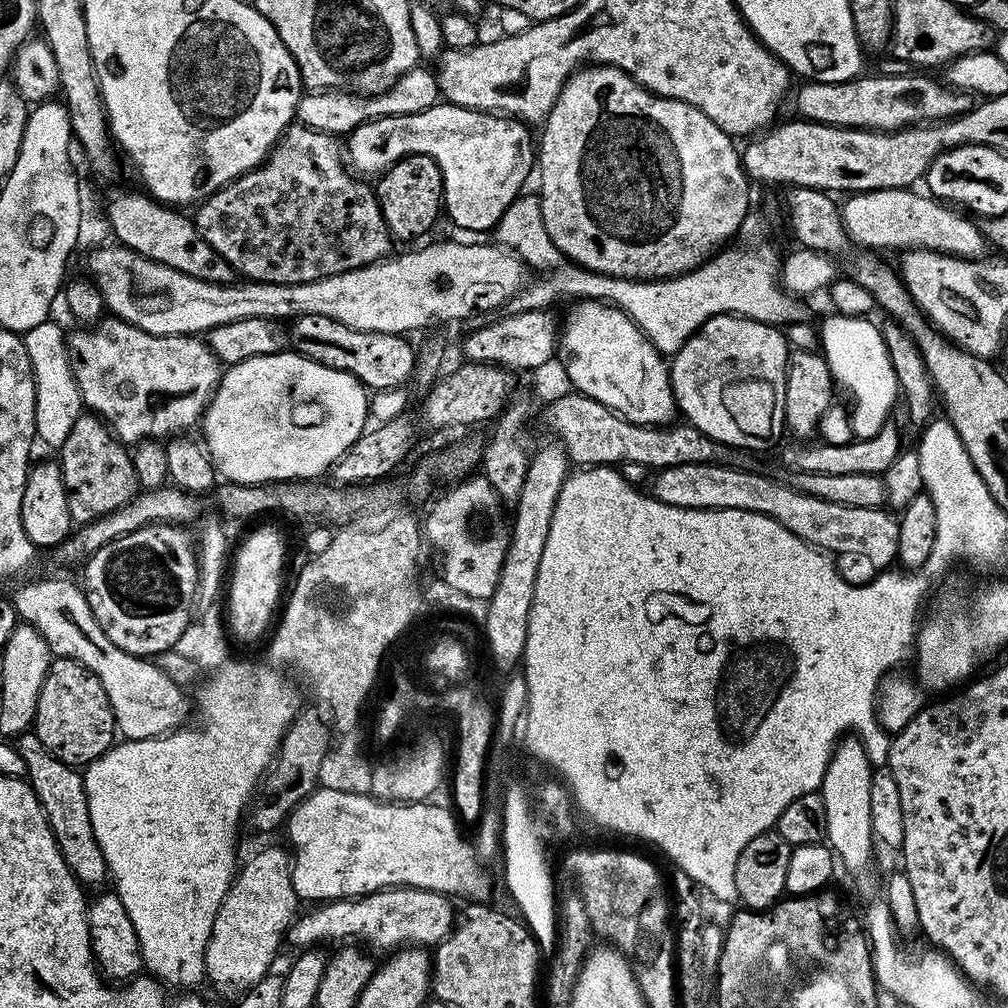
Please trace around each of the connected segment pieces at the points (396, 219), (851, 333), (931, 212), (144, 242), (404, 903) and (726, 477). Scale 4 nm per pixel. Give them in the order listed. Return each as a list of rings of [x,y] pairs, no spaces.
[[[407,156],[394,162],[394,166],[379,173],[374,191],[388,232],[397,241],[416,240],[426,235],[442,216],[444,179],[434,158],[429,156]]]
[[[831,314],[819,321],[820,348],[832,371],[832,379],[852,395],[852,428],[855,439],[869,440],[889,423],[892,407],[901,395],[883,334],[871,319]]]
[[[880,188],[877,192],[857,192],[847,197],[848,201],[843,201],[842,204],[842,215],[844,217],[844,229],[848,231],[848,236],[860,246],[863,246],[868,250],[881,250],[880,248],[900,248],[899,250],[907,250],[910,248],[929,248],[935,252],[949,252],[951,256],[967,256],[969,258],[980,258],[985,255],[984,248],[986,249],[986,241],[984,239],[984,233],[981,232],[979,223],[973,222],[967,215],[964,215],[961,211],[955,210],[950,207],[947,203],[941,202],[931,195],[923,194],[919,196],[918,193],[912,192],[916,190],[909,190],[908,188]]]
[[[143,191],[116,192],[108,200],[108,224],[117,236],[119,243],[132,252],[170,266],[182,274],[190,274],[202,282],[211,284],[231,284],[237,279],[237,272],[230,262],[202,238],[196,228],[195,219],[183,216],[183,211],[172,206],[165,206],[152,199]]]
[[[383,888],[357,899],[321,903],[311,909],[313,912],[308,912],[305,916],[303,913],[288,929],[286,936],[289,941],[293,940],[300,950],[311,949],[319,940],[344,940],[340,942],[369,944],[370,947],[384,952],[383,954],[405,946],[435,946],[445,940],[454,927],[452,904],[448,900],[451,899],[445,893],[431,892],[429,889]]]
[[[694,462],[679,464],[669,468],[659,469],[651,477],[650,494],[658,502],[675,508],[693,508],[699,512],[717,512],[718,510],[746,510],[766,514],[774,518],[790,534],[802,538],[808,544],[819,548],[825,554],[831,554],[836,562],[836,568],[844,580],[864,582],[877,574],[891,569],[897,563],[898,538],[900,521],[891,511],[884,508],[862,510],[862,506],[838,506],[838,502],[825,502],[823,498],[814,498],[814,494],[802,494],[802,490],[794,490],[787,482],[780,484],[768,476],[756,472],[752,468],[731,468],[728,464]]]

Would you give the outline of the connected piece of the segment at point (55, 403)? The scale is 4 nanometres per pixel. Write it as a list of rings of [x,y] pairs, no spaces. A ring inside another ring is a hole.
[[[43,320],[23,333],[23,337],[36,383],[36,435],[41,441],[44,439],[52,450],[58,450],[62,442],[66,442],[66,434],[74,430],[74,422],[82,415],[82,401],[70,370],[65,329],[60,329],[54,320]]]

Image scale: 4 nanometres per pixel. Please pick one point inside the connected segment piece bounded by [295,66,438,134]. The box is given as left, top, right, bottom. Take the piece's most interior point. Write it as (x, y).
(334, 111)

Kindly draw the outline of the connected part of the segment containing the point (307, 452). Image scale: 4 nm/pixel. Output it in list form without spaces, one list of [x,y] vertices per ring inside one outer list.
[[[295,350],[246,358],[246,362],[223,369],[216,393],[204,409],[203,443],[217,473],[225,481],[241,485],[270,484],[272,481],[312,482],[323,472],[325,475],[365,431],[370,420],[369,399],[369,393],[356,377],[322,366]]]

